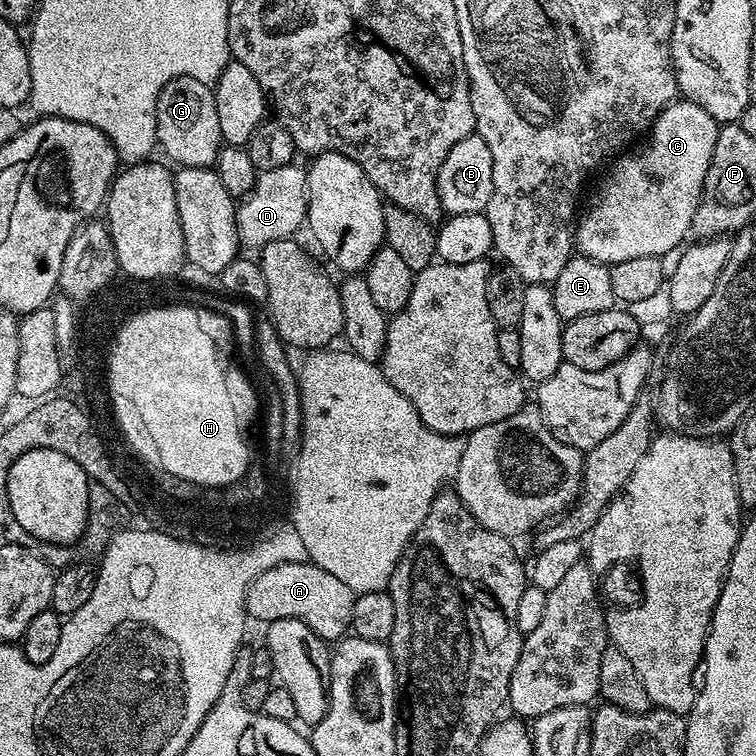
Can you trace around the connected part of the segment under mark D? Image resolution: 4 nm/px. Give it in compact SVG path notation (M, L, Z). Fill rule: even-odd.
M291 163L257 175L252 189L236 206L236 225L241 245L259 250L272 241L291 239L307 221L307 169Z

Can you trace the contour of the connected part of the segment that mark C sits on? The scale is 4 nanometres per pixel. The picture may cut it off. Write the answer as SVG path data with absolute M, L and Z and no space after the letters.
M677 98L664 107L647 133L645 144L641 148L633 147L611 161L612 173L601 182L588 213L585 216L583 213L575 225L575 247L591 260L609 266L630 258L664 258L667 252L675 253L685 243L684 235L687 237L692 231L694 210L698 210L700 195L704 193L706 174L710 170L710 158L719 132L717 120L694 102Z

